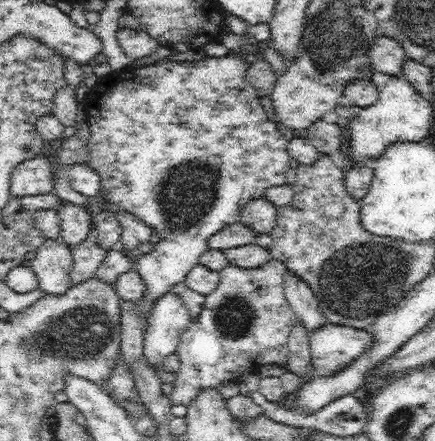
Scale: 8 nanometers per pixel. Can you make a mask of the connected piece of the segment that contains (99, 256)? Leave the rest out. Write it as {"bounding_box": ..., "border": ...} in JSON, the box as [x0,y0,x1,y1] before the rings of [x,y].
{"bounding_box":[70,224,108,285],"border":[[[92,224],[87,240],[77,248],[72,248],[71,254],[74,260],[73,268],[70,270],[72,284],[77,285],[93,277],[95,270],[101,266],[108,254],[108,251],[99,245],[95,225]]]}

